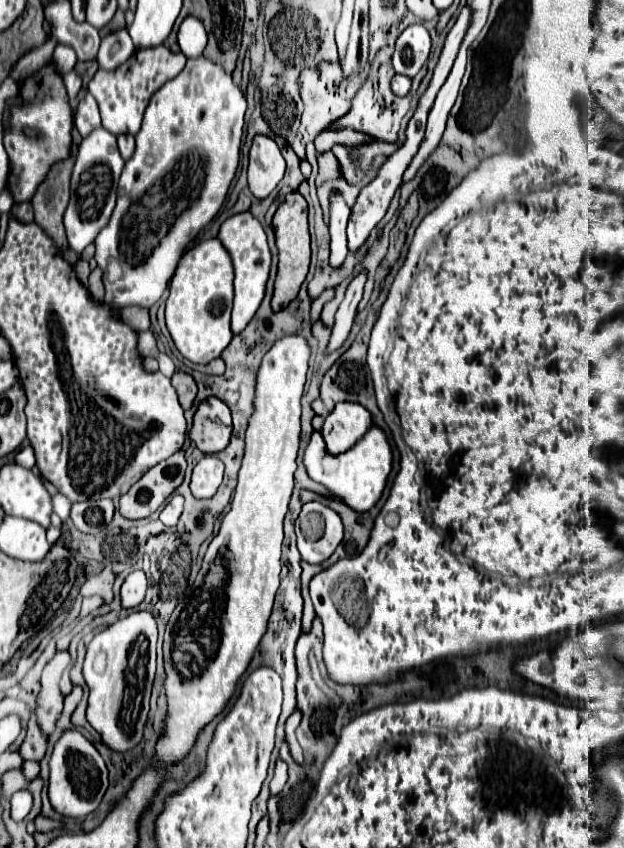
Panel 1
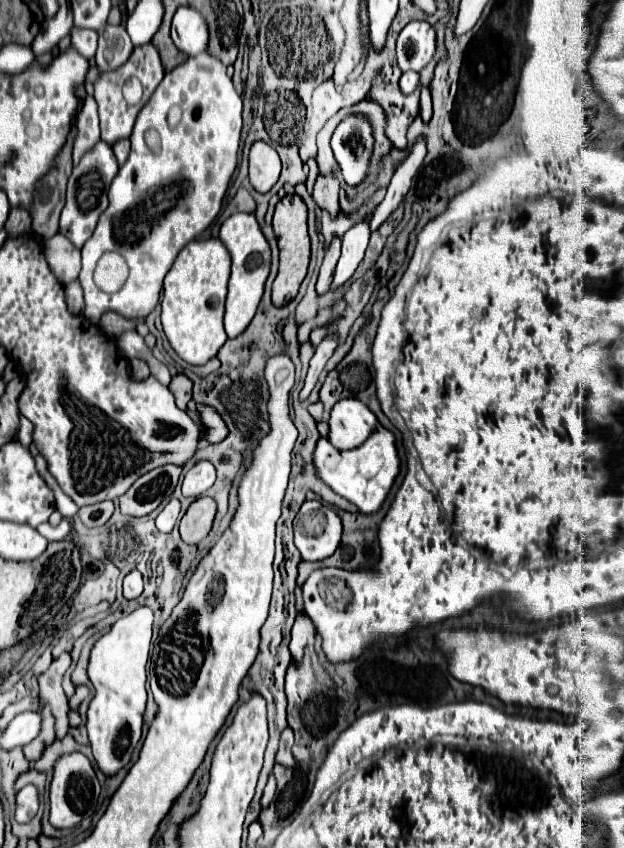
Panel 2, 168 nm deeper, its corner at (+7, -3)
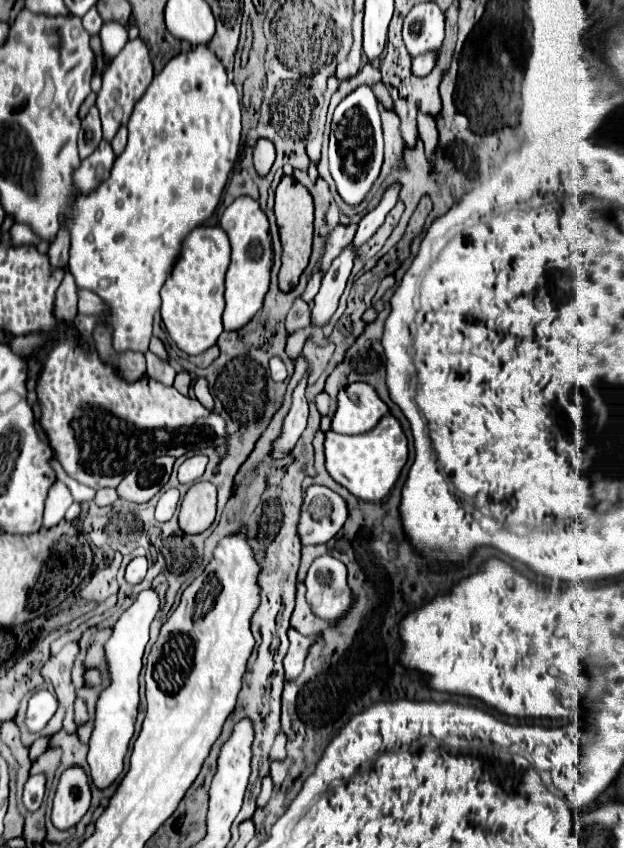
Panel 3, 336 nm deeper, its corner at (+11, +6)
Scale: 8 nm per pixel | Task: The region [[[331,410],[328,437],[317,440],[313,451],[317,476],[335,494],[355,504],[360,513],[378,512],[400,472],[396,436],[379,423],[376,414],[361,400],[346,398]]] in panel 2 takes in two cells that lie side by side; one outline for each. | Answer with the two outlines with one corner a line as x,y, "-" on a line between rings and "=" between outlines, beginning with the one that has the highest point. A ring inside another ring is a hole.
356,398
340,400
331,410
327,439
341,451
364,444
380,425
376,414
=
380,424
364,444
353,450
342,451
335,448
327,438
320,438
313,451
313,465
317,476
332,488
335,494
355,504
360,513
378,512
400,472
396,436
392,433

